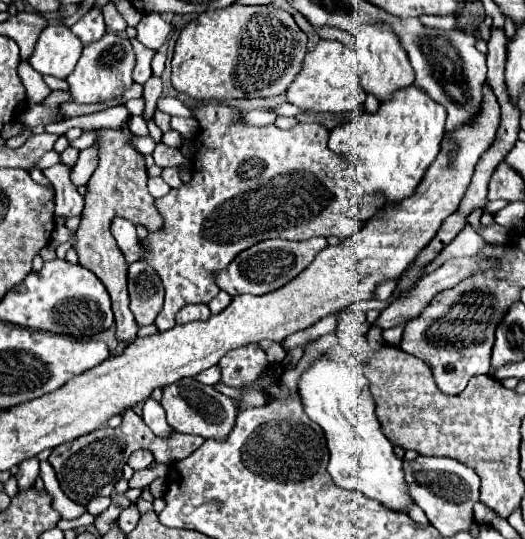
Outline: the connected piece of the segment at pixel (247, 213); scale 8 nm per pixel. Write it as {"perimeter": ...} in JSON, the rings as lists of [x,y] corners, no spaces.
{"perimeter":[[[201,103],[191,107],[191,113],[199,123],[199,131],[191,139],[197,147],[192,159],[191,183],[171,189],[155,201],[165,225],[161,231],[149,233],[149,247],[145,247],[143,257],[159,273],[165,289],[165,305],[155,319],[159,331],[175,327],[175,315],[183,305],[209,303],[219,293],[213,273],[223,271],[245,247],[271,237],[303,241],[317,235],[335,235],[347,239],[375,215],[377,201],[381,203],[381,195],[367,195],[351,179],[347,159],[329,151],[329,131],[321,123],[299,123],[285,131],[275,125],[253,127],[243,121],[243,111],[221,103]]]}

